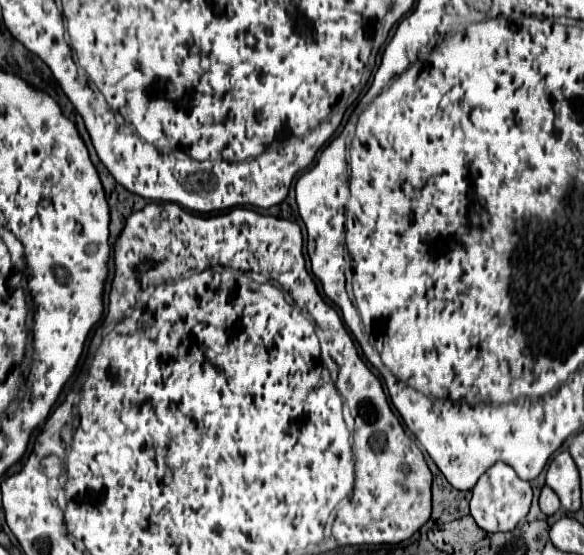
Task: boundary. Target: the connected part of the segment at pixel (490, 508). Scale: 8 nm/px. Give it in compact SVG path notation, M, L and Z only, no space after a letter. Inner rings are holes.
M495 463L491 469L487 469L477 485L473 487L473 499L471 499L471 517L475 523L485 529L487 533L497 531L513 531L517 523L529 513L531 505L531 485L517 477L517 473L505 465Z

